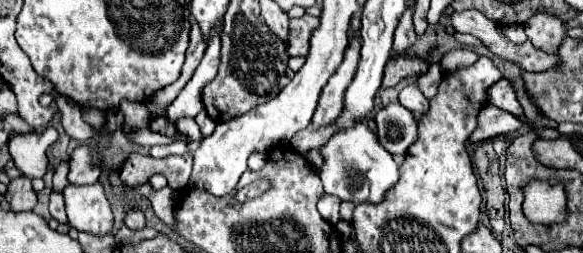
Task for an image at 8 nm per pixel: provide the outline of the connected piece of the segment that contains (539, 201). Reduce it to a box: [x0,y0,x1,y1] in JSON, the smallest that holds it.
[523,179,567,225]

